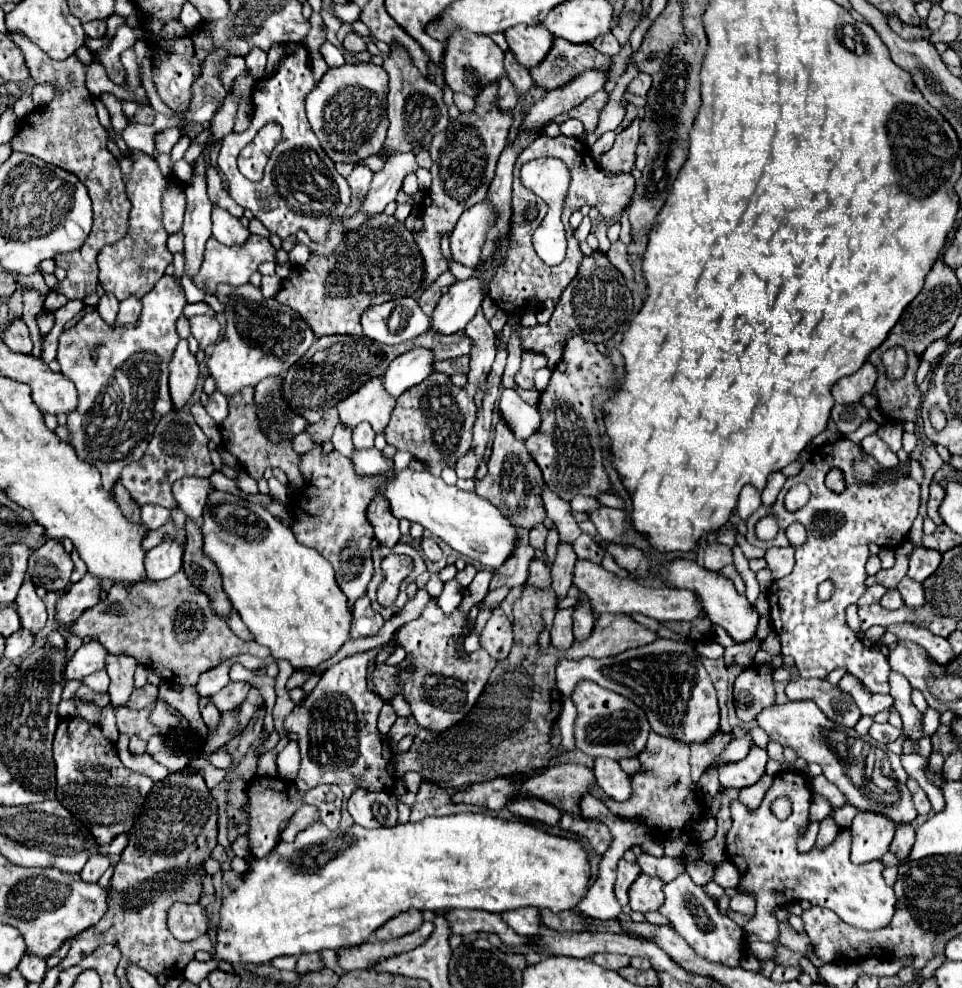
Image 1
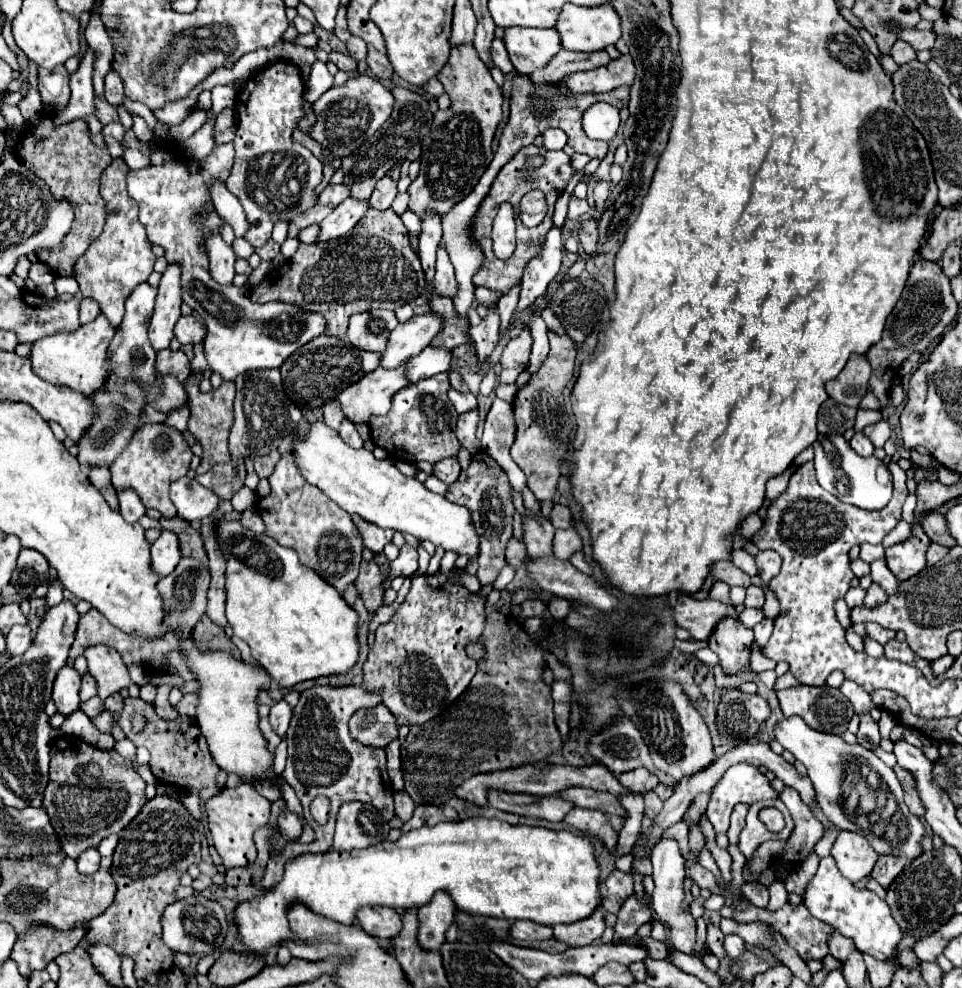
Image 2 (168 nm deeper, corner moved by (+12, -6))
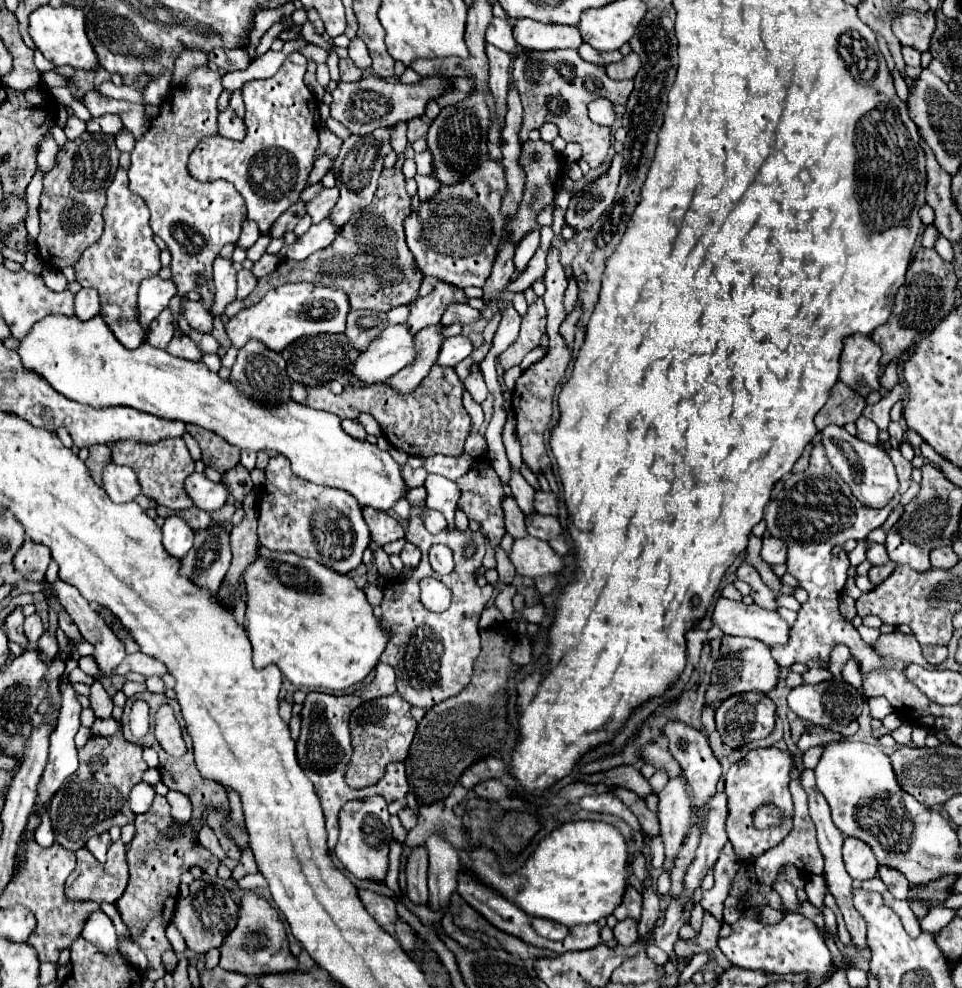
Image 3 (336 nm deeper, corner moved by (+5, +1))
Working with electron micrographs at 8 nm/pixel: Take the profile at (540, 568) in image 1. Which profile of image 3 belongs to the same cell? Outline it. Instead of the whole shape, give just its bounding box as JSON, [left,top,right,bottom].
[503,495,525,539]

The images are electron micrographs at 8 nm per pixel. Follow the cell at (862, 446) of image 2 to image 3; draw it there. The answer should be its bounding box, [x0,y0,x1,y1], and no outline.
[857,415,879,443]

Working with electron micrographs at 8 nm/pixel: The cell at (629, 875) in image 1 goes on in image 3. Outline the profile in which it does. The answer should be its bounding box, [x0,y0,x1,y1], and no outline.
[613,885,643,921]

